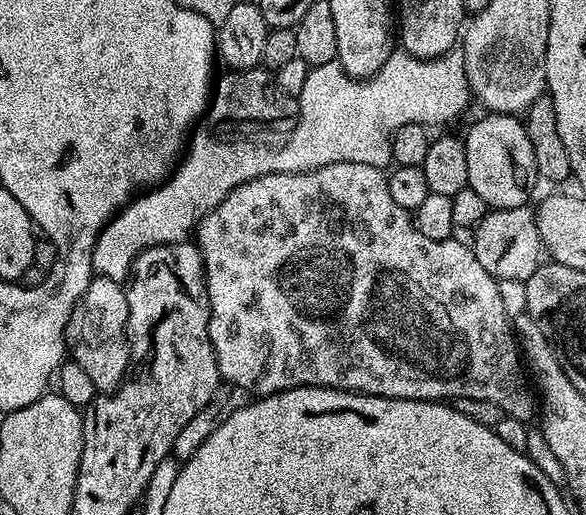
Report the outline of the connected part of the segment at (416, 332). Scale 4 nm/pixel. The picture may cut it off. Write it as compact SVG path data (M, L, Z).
M331 163L309 173L268 173L256 177L228 193L220 207L201 222L195 233L195 244L201 250L205 264L209 338L217 366L228 384L243 387L243 391L254 398L310 387L343 389L346 393L366 393L372 397L394 397L404 401L441 403L446 399L466 397L497 403L505 416L526 423L532 422L533 413L535 417L535 397L523 368L523 357L519 352L510 314L503 307L503 295L497 278L483 271L479 259L475 259L472 248L466 242L427 239L427 235L419 231L414 214L395 203L385 169L376 169L367 163Z

